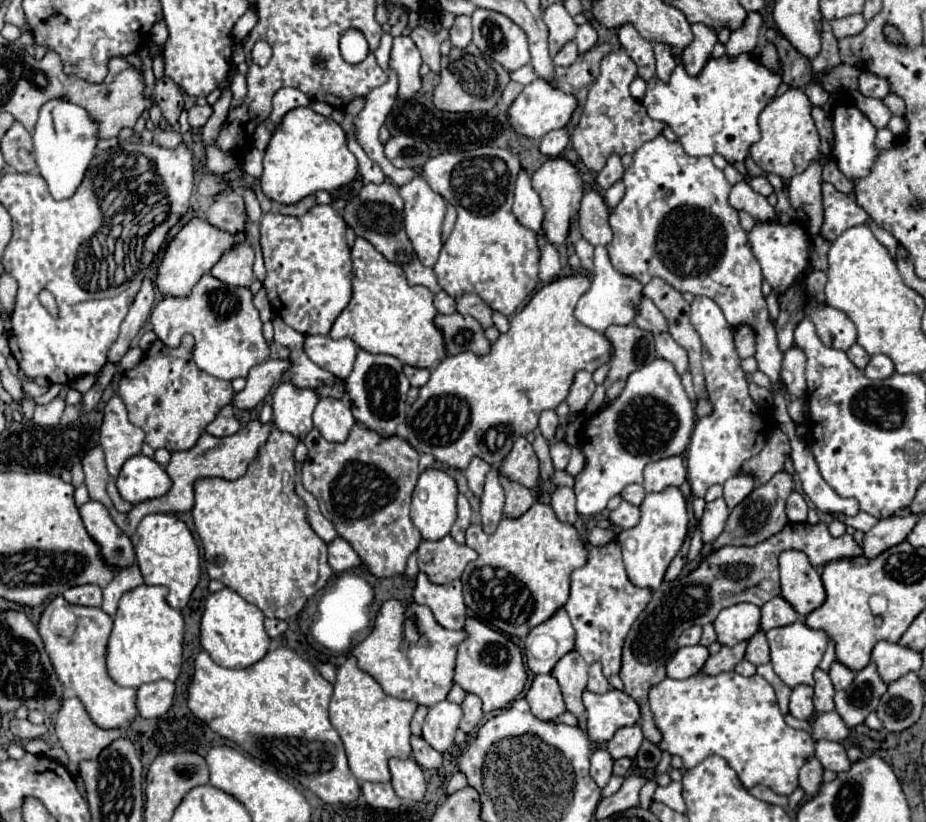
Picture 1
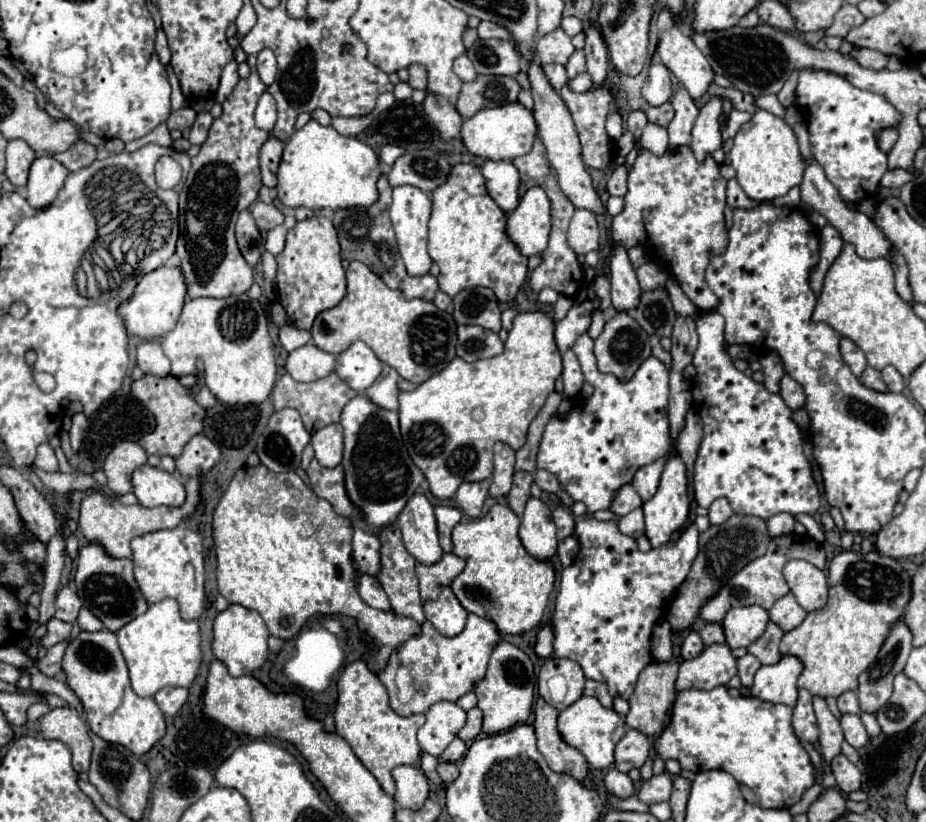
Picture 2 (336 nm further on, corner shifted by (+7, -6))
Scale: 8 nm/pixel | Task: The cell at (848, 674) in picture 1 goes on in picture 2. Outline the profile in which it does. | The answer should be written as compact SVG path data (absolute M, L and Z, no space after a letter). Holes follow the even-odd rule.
M849 690L849 692L843 692L839 698L837 698L837 706L843 714L861 714L861 708L859 708L859 700L857 700L857 692L855 690Z

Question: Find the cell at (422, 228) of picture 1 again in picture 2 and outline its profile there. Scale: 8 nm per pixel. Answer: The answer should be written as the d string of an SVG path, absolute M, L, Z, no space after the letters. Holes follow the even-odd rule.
M395 186L389 216L391 216L391 224L395 228L399 254L403 256L407 272L411 276L427 274L431 268L431 258L427 254L427 224L429 224L429 216L431 216L431 198L415 186Z

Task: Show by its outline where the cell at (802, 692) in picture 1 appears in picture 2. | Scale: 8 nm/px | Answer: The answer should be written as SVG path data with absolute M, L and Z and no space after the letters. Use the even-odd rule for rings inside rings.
M803 688L799 690L799 698L793 708L793 728L795 728L795 734L807 742L815 742L819 736L809 690L803 690Z

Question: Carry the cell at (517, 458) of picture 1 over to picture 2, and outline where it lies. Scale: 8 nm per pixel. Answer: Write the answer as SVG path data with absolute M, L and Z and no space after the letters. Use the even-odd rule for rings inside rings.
M529 498L521 518L519 538L527 552L539 560L549 560L557 552L555 524L549 506L539 498Z

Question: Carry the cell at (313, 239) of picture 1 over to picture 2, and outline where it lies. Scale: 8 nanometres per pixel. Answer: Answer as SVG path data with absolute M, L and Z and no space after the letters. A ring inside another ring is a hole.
M313 216L309 220L297 222L295 228L287 232L285 248L277 256L277 290L279 290L279 304L287 312L287 322L299 330L309 330L323 310L337 306L345 296L345 270L341 264L341 248L337 242L337 232L333 222L325 216Z

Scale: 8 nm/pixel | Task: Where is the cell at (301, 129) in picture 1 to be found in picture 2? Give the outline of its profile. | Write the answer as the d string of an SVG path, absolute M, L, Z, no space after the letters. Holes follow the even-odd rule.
M311 118L285 142L277 170L277 198L283 206L305 206L311 210L371 206L377 200L375 184L379 174L377 156L367 144L351 136L341 136L333 126L321 126Z

